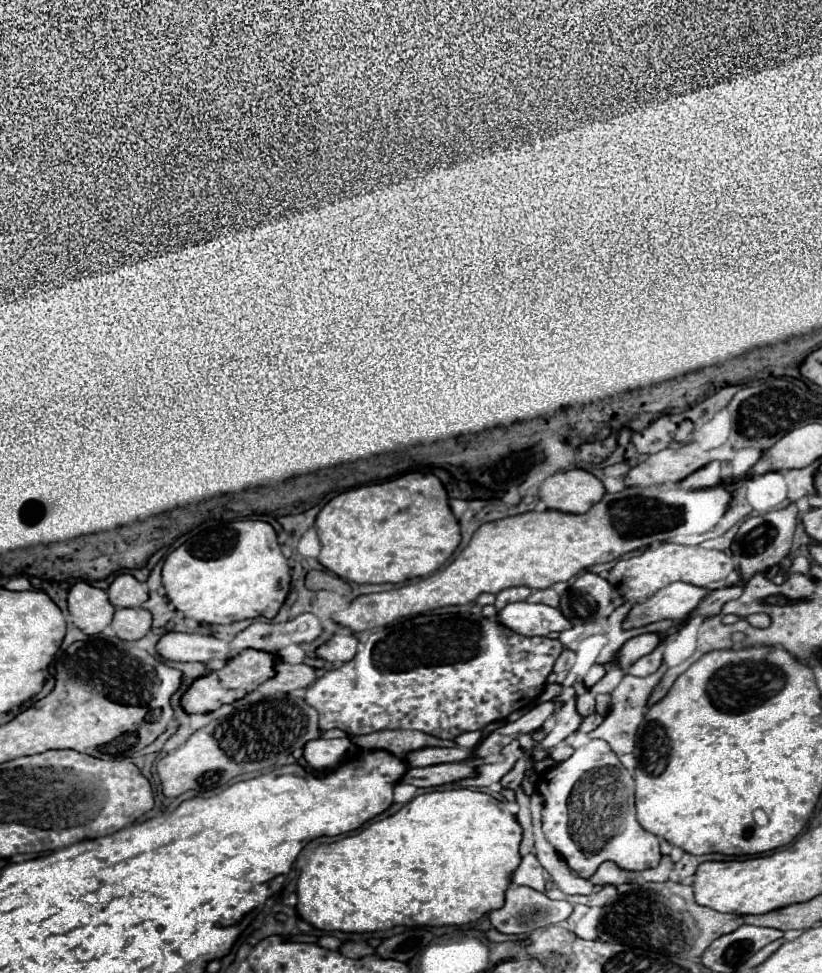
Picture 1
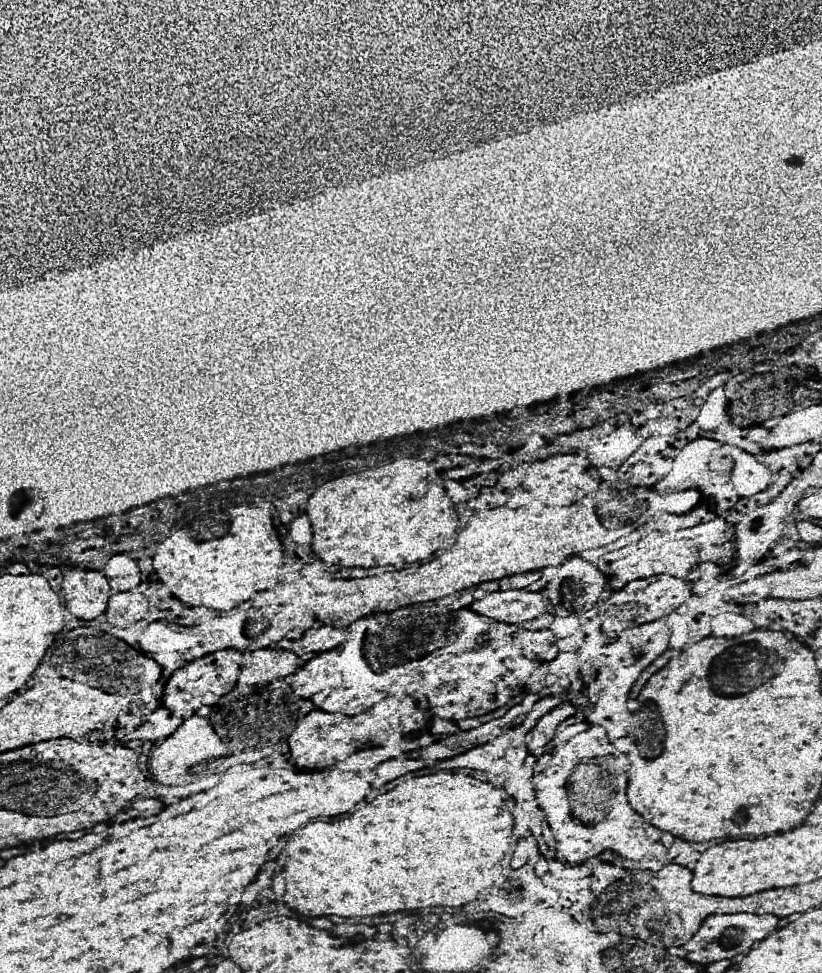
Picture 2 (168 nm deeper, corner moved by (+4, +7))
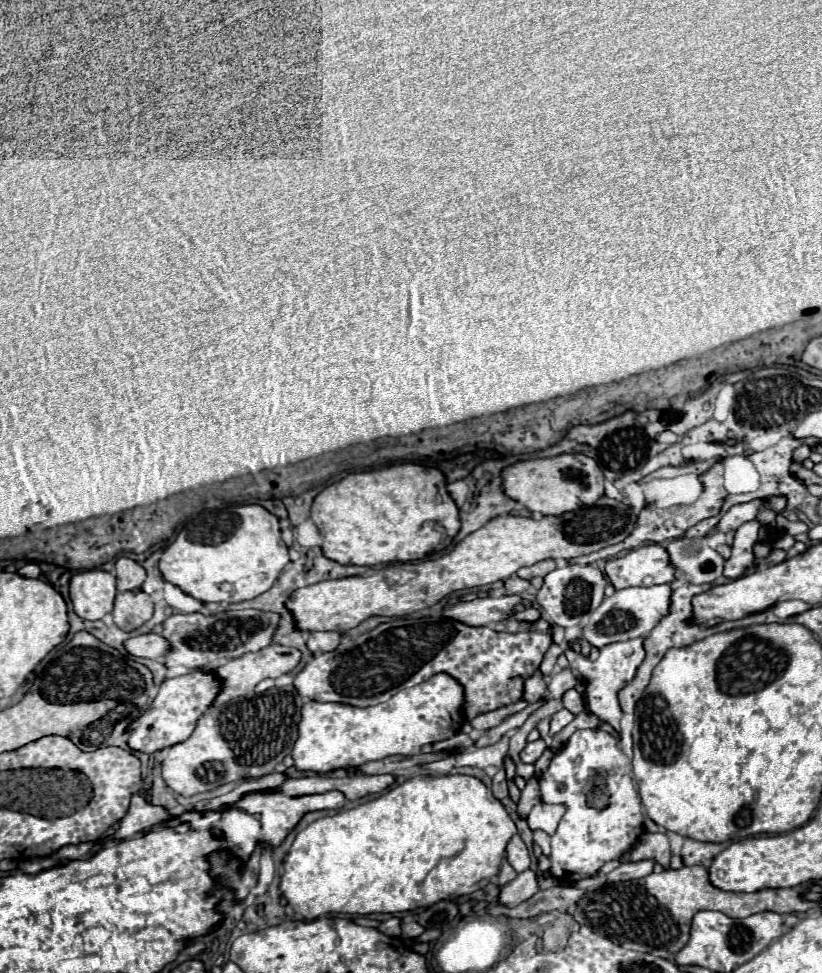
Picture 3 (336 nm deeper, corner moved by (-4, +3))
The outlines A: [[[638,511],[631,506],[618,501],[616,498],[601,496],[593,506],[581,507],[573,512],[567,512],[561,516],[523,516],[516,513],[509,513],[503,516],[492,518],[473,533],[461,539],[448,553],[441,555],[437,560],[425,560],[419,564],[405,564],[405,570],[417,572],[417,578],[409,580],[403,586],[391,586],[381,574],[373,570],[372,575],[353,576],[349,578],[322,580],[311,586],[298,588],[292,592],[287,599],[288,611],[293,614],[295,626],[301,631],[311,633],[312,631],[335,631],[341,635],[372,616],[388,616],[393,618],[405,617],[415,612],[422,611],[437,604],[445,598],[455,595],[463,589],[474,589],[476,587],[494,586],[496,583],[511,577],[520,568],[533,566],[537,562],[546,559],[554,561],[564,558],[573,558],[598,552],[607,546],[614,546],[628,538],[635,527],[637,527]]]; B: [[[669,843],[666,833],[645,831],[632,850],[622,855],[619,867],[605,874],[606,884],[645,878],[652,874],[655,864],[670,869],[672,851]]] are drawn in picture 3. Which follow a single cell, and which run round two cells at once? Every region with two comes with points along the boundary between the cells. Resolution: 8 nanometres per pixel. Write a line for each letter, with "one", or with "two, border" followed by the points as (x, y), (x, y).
A: one
B: two, border (622, 863), (624, 861), (638, 861), (642, 859), (651, 859), (655, 863)

